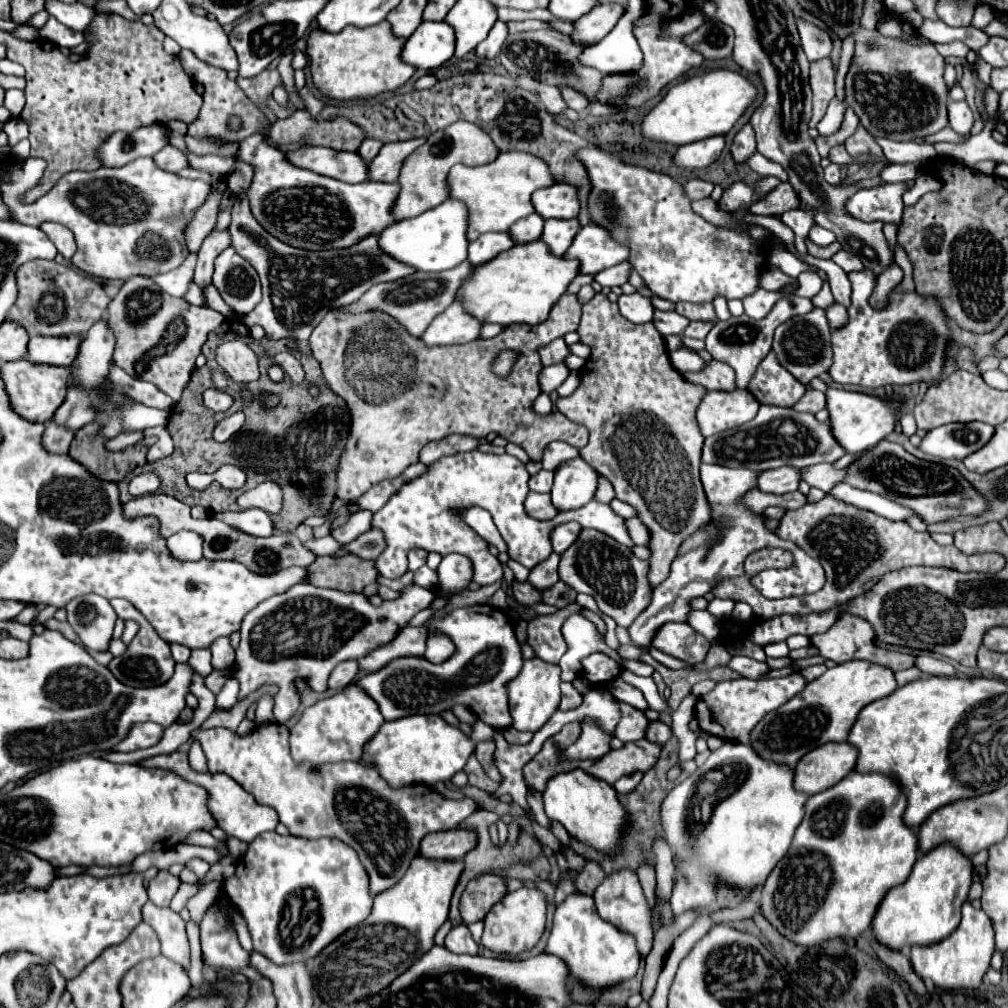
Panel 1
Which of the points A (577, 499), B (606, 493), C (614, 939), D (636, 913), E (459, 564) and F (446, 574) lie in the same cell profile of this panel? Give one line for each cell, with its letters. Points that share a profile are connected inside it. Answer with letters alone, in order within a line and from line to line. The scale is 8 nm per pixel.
A
B
C
D
E F

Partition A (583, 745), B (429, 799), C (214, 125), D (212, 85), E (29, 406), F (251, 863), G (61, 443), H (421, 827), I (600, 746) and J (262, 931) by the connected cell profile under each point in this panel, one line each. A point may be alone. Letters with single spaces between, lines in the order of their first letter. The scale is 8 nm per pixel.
A I
B H
C D
E
F J
G

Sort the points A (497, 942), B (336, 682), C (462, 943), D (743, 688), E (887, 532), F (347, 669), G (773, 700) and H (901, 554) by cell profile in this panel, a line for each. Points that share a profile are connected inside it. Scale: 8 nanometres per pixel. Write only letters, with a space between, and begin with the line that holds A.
A
B F
C
D G
E H

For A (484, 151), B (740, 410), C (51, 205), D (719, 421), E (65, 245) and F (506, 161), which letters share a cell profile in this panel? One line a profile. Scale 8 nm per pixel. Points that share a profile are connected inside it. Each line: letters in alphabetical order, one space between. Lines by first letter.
A
B D
C
E
F

